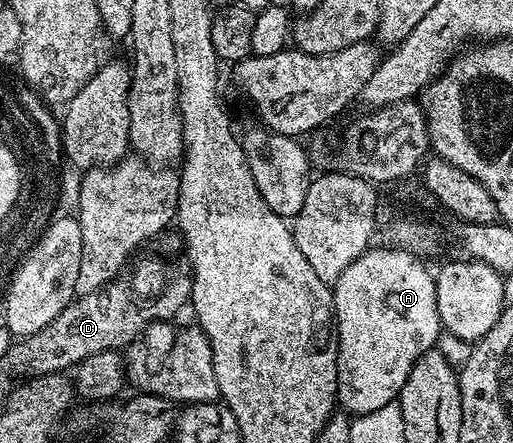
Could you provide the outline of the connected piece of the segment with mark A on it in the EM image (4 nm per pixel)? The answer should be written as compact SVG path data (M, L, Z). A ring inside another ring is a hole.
M370 247L366 249L363 256L355 259L355 263L351 263L351 267L347 267L347 271L343 271L339 275L337 281L332 282L333 291L333 311L335 314L335 332L337 334L337 399L342 410L348 411L353 415L362 415L371 411L377 411L384 404L398 400L401 395L403 383L407 381L407 375L411 373L411 367L415 367L415 363L426 353L428 349L434 348L438 344L439 338L442 336L443 328L441 326L439 311L436 307L436 283L434 274L424 269L422 258L414 257L412 253L403 251L402 249L394 249L392 247L384 247L385 249L376 249Z

